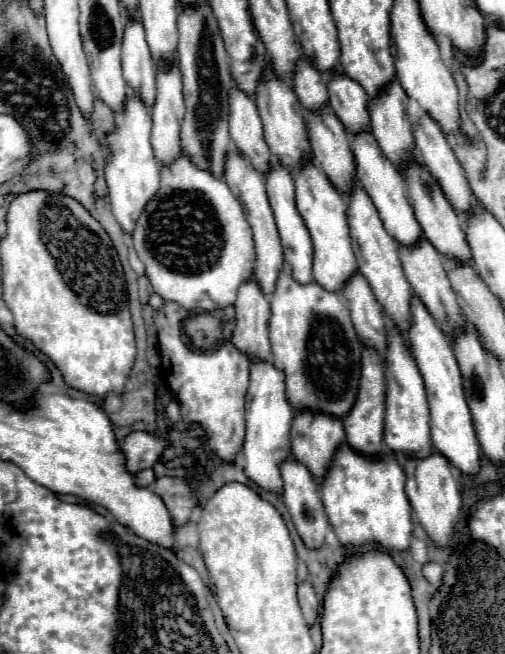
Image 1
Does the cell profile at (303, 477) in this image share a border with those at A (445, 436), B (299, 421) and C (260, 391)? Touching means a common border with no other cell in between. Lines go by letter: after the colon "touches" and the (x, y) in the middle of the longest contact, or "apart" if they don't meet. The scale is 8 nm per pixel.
A: apart
B: touches (306, 469)
C: touches (281, 475)

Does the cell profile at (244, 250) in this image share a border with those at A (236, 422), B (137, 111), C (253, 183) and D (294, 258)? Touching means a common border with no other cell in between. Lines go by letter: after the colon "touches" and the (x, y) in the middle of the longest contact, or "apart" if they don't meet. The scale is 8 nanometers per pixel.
A: touches (178, 305)
B: touches (148, 202)
C: touches (246, 221)
D: apart

